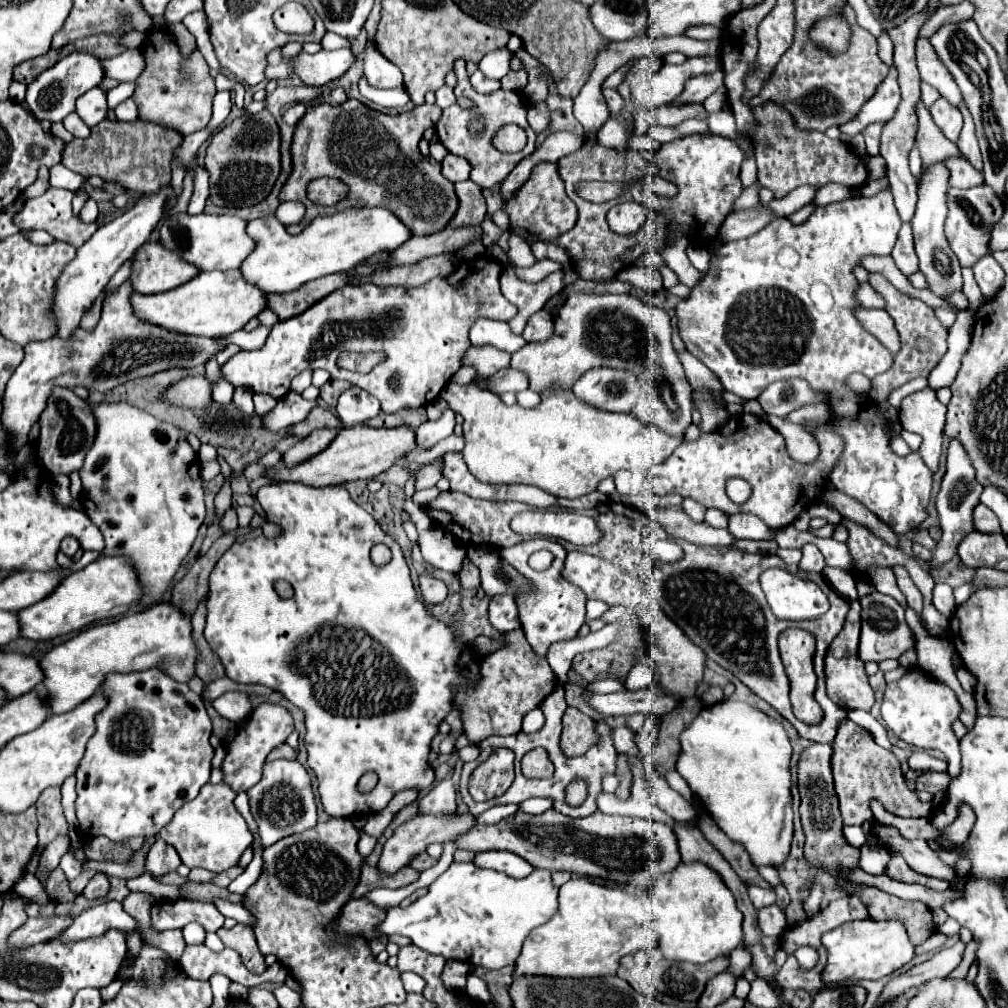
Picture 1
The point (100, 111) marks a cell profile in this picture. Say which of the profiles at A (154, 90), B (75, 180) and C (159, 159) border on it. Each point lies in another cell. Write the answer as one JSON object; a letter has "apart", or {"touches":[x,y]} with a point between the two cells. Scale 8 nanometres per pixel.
{"A":"apart","B":"apart","C":{"touches":[98,122]}}

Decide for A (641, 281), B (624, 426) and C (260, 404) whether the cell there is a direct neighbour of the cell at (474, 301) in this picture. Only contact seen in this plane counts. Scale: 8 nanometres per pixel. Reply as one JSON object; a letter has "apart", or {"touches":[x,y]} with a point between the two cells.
{"A":"apart","B":{"touches":[445,387]},"C":{"touches":[268,394]}}

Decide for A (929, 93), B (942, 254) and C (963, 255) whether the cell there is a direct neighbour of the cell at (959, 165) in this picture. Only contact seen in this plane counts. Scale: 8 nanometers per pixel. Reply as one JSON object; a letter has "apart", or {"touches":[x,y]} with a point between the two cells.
{"A":"apart","B":{"touches":[949,172]},"C":{"touches":[967,188]}}

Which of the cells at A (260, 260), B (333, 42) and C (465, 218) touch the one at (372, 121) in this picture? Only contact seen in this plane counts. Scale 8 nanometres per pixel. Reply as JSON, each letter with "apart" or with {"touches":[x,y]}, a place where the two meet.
{"A":{"touches":[389,210]},"B":"apart","C":{"touches":[457,205]}}

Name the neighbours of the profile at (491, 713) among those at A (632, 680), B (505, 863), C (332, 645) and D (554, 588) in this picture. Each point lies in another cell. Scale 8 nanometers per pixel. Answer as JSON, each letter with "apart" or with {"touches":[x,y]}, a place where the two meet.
{"A":"apart","B":"apart","C":{"touches":[480,676]},"D":{"touches":[529,644]}}

